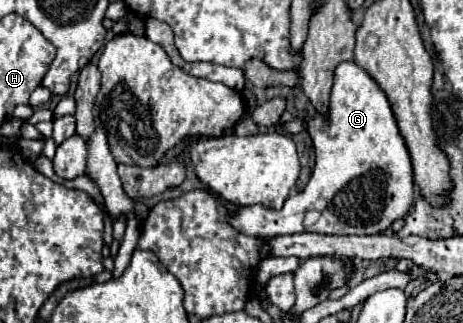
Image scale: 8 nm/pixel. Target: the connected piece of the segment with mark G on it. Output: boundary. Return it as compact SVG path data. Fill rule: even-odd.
M346 61L338 65L334 87L330 95L330 105L326 115L314 115L306 127L316 155L316 167L308 185L292 193L282 209L272 209L264 205L250 205L238 209L230 223L250 235L258 237L276 237L276 235L292 235L292 233L324 233L324 235L380 235L384 233L396 219L406 217L408 207L414 195L414 181L412 181L412 163L406 149L406 143L400 137L394 113L384 91L378 83L354 61ZM308 211L320 211L320 217L312 225L304 225Z

